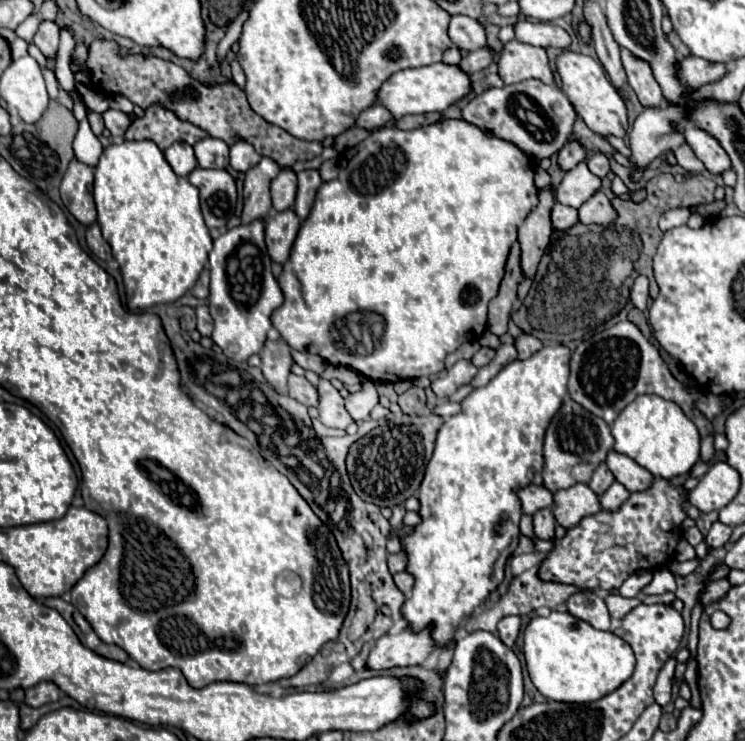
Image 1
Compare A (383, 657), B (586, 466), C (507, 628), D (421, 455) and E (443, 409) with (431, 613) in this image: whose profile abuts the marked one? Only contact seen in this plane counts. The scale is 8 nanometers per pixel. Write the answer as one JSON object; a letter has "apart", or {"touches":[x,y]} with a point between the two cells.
{"A":{"touches":[425,627]},"B":{"touches":[546,429]},"C":"apart","D":{"touches":[430,457]},"E":{"touches":[456,413]}}

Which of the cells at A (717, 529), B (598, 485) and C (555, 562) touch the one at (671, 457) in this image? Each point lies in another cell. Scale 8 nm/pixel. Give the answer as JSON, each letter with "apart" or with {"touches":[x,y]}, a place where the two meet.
{"A":"apart","B":"apart","C":{"touches":[662,477]}}

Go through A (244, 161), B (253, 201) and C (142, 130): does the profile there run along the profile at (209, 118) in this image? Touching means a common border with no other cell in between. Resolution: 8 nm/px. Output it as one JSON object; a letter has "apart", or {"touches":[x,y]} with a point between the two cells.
{"A":{"touches":[249,143]},"B":{"touches":[272,159]},"C":{"touches":[178,117]}}

